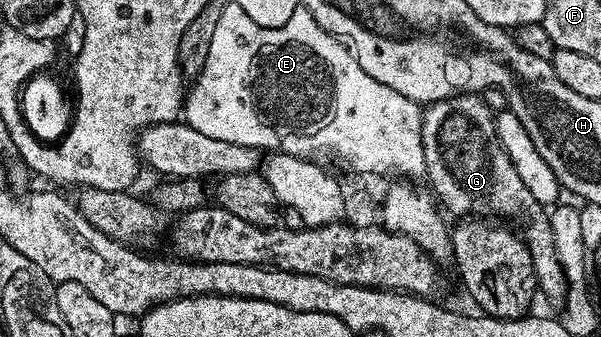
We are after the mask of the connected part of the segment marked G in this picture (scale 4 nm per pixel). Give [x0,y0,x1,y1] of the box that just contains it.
[421,93,566,302]

